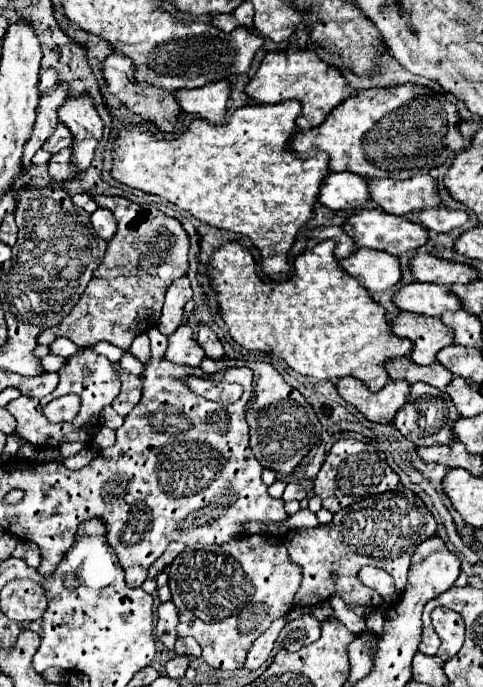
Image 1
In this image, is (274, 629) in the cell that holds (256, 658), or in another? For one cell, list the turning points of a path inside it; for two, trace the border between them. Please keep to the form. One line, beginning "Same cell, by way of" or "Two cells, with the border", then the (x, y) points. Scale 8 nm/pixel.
Same cell, by way of (260, 644)

